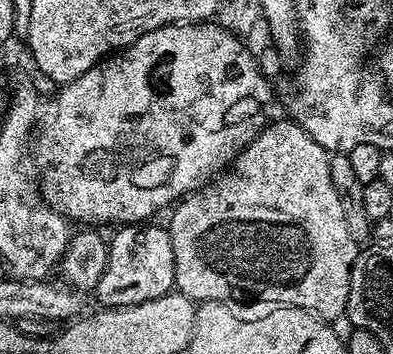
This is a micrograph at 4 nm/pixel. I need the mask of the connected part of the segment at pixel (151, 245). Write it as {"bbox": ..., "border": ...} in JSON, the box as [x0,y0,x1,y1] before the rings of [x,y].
{"bbox":[95,224,175,308],"border":[[[125,224],[116,231],[114,238],[108,239],[109,259],[107,268],[99,280],[95,297],[101,301],[105,308],[114,306],[134,306],[143,304],[143,300],[158,298],[170,293],[175,286],[175,252],[171,248],[171,236],[164,225],[149,226],[153,224]]]}

